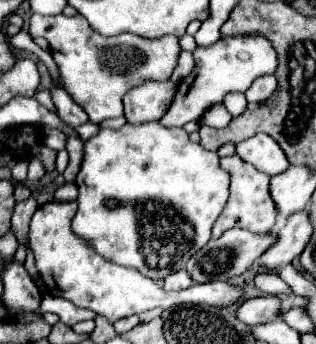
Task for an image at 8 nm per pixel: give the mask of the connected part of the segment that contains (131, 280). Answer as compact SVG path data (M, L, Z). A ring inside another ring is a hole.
M49 202L49 204L43 204L37 208L37 212L33 214L31 218L31 232L29 232L29 248L33 250L35 254L35 264L37 264L37 270L43 278L43 282L47 284L47 288L51 290L53 296L61 296L61 298L67 298L69 302L73 302L75 306L79 308L89 308L101 316L105 316L107 320L115 322L119 318L125 318L125 316L131 316L131 314L141 314L141 312L147 312L151 308L169 308L169 306L175 306L175 304L199 304L203 302L205 306L213 306L213 308L227 308L231 304L237 304L243 298L245 290L241 286L233 286L229 282L205 282L205 284L193 284L191 288L187 290L181 290L181 292L165 292L163 288L159 288L151 278L143 276L139 270L135 268L127 268L127 266L119 266L111 260L105 260L101 254L97 254L89 242L77 234L73 234L71 230L71 220L77 212L77 204L75 202Z

